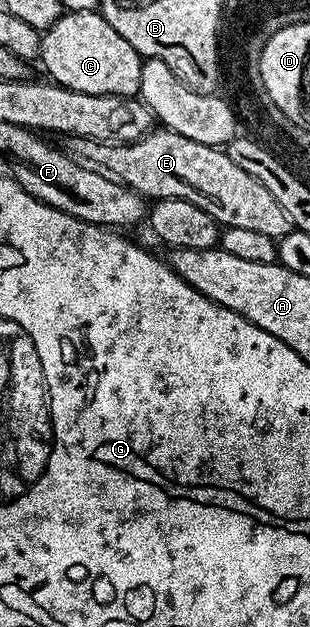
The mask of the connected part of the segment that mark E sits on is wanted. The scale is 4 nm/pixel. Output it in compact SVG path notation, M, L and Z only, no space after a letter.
M158 126L130 144L71 136L68 148L81 164L113 176L124 187L151 201L180 198L192 202L192 206L200 206L204 214L212 214L220 226L256 230L259 234L268 234L275 242L292 230L288 214L284 214L284 206L272 198L272 190L260 186L252 174L240 170L221 147L192 142L192 138L184 138L169 128Z

